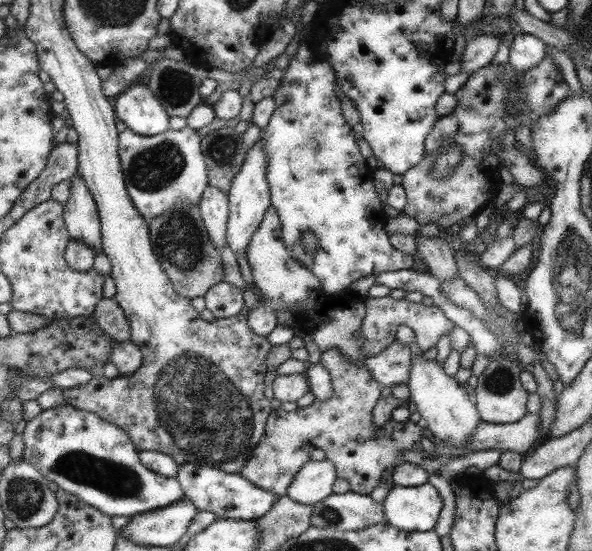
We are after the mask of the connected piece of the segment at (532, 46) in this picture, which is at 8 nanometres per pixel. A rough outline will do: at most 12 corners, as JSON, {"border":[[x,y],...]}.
{"border":[[514,32],[508,65],[529,71],[546,55],[546,42]]}

